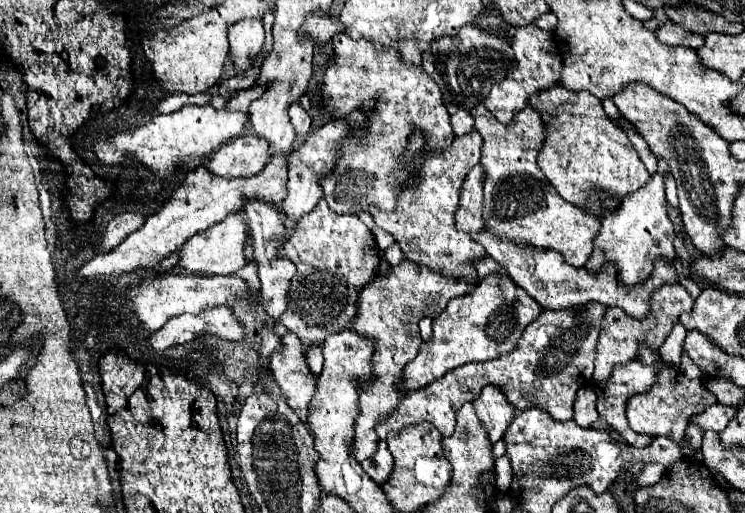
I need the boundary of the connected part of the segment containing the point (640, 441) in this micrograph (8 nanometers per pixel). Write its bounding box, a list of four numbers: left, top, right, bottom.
[590,359,666,447]

